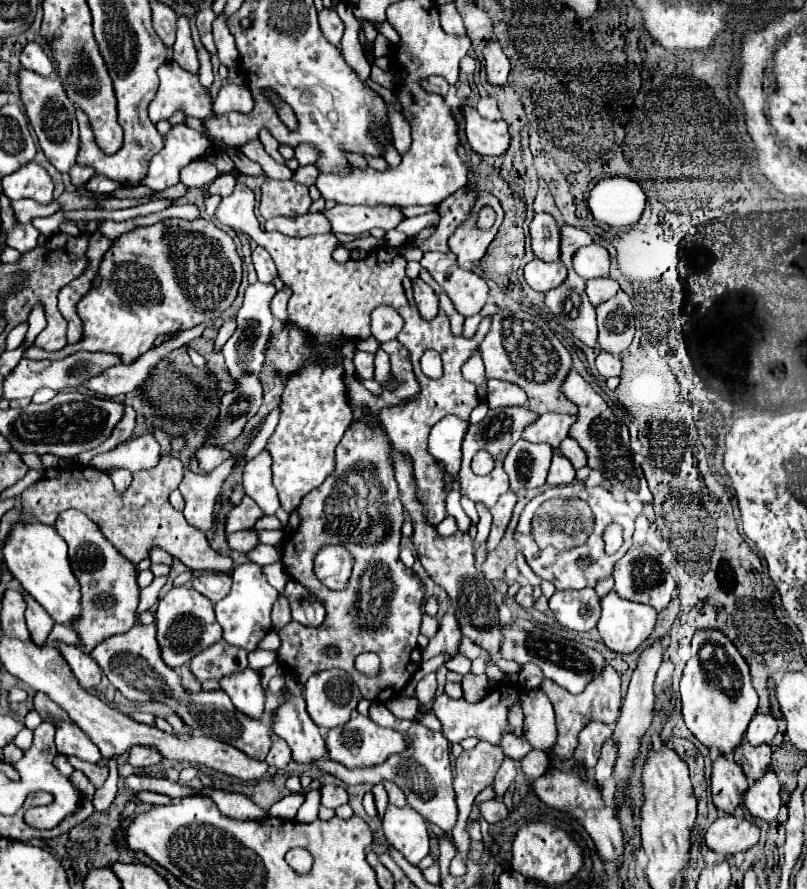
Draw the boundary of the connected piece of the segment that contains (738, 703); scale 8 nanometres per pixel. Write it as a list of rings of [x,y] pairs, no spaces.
[[[699,630],[693,636],[691,658],[681,678],[681,702],[689,732],[705,748],[731,756],[731,752],[743,742],[747,724],[757,710],[757,692],[751,686],[747,662],[719,630]]]

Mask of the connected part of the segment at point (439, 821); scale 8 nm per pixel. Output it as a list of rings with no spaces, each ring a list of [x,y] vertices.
[[[411,726],[403,738],[407,740],[407,750],[401,756],[389,756],[383,764],[375,764],[375,768],[343,768],[343,764],[329,760],[329,758],[321,758],[321,760],[313,760],[311,764],[315,768],[319,768],[325,774],[331,774],[335,778],[339,778],[341,782],[349,784],[349,786],[357,786],[357,784],[383,784],[387,780],[391,780],[393,784],[397,784],[409,806],[415,808],[427,822],[439,826],[441,830],[445,830],[447,834],[453,830],[455,822],[457,822],[457,804],[455,804],[455,792],[453,792],[453,774],[451,774],[451,762],[449,762],[449,742],[443,738],[441,732],[433,732],[425,726]]]

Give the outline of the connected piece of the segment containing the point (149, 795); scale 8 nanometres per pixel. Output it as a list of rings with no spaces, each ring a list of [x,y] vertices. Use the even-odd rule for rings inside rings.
[[[139,792],[139,794],[137,794],[137,798],[139,798],[141,802],[149,802],[149,804],[163,804],[163,806],[167,806],[167,804],[171,804],[171,802],[173,802],[173,798],[171,798],[171,796],[157,794],[157,792]]]

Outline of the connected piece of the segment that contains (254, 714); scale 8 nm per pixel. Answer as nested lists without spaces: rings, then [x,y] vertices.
[[[251,668],[243,672],[233,672],[231,676],[225,676],[221,682],[221,690],[229,694],[233,700],[235,708],[251,718],[261,718],[263,716],[263,704],[265,704],[265,694],[259,684],[259,674]]]

